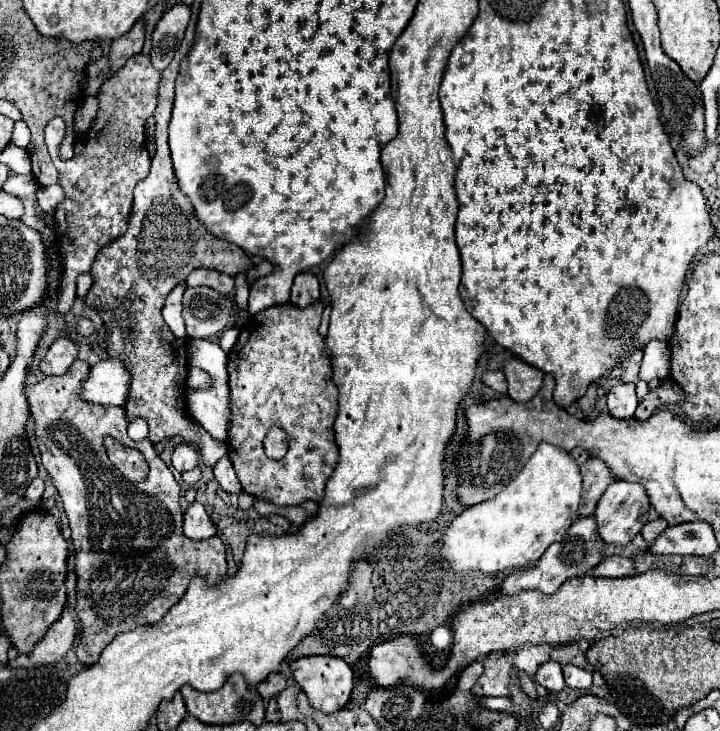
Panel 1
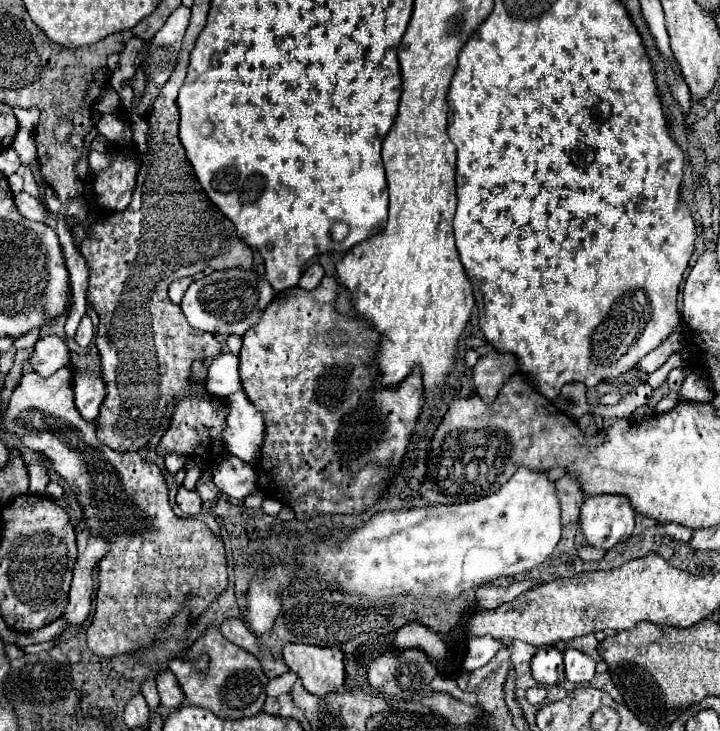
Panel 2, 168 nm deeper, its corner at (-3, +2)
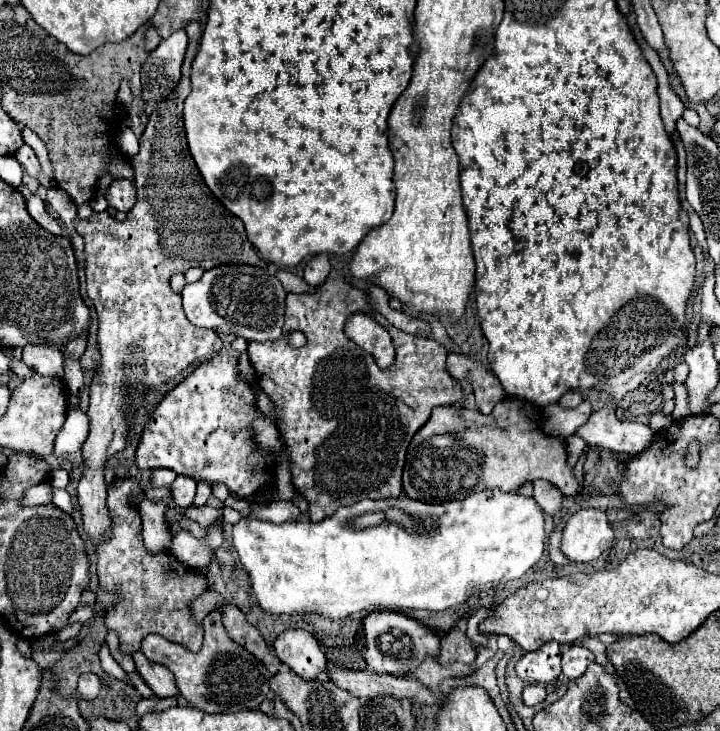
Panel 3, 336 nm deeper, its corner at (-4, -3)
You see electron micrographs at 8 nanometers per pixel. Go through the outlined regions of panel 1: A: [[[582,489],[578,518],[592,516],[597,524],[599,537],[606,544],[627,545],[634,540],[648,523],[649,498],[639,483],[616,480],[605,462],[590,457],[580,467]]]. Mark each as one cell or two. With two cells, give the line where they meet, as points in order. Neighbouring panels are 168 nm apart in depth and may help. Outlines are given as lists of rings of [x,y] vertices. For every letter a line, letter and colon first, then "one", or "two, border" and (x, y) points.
A: two, border (616, 480), (602, 492), (596, 501), (592, 516)

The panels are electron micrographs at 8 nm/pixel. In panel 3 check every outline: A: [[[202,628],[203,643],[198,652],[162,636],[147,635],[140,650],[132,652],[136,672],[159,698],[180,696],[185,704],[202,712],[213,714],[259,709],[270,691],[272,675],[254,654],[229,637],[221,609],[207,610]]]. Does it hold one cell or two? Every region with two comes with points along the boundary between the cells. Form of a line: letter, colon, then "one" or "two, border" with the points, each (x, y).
A: two, border (140, 649), (148, 659), (164, 665), (169, 670), (179, 695)

